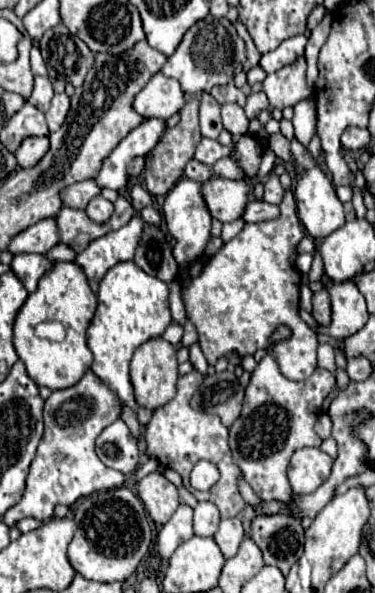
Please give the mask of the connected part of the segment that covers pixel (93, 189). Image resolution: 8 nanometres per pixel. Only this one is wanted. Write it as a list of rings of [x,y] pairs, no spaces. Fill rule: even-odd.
[[[91,178],[91,180],[83,180],[83,182],[77,182],[73,186],[67,186],[61,194],[63,198],[63,206],[73,206],[73,208],[87,208],[89,200],[99,196],[101,194],[101,186]]]

